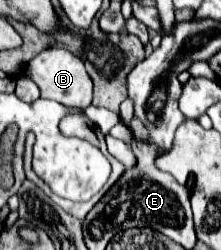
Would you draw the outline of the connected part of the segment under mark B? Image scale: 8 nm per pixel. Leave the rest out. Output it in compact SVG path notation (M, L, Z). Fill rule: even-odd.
M46 50L30 60L26 74L38 84L42 98L56 100L70 108L88 108L92 102L92 80L84 68L84 62L66 50Z

